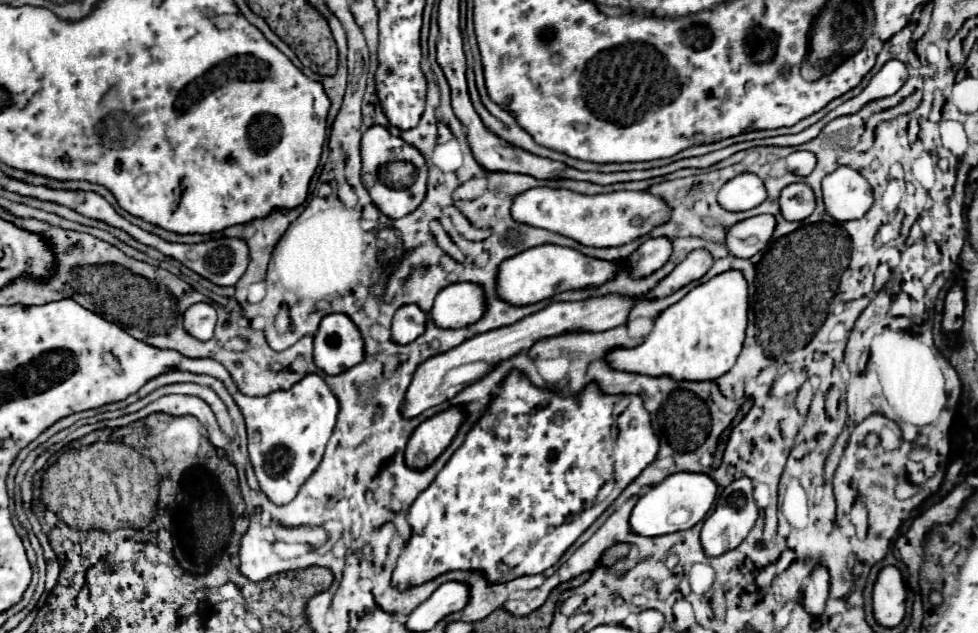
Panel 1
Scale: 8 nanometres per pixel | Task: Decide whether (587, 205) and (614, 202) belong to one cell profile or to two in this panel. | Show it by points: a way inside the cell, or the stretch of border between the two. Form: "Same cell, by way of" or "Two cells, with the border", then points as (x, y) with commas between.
Same cell, by way of (600, 203)

